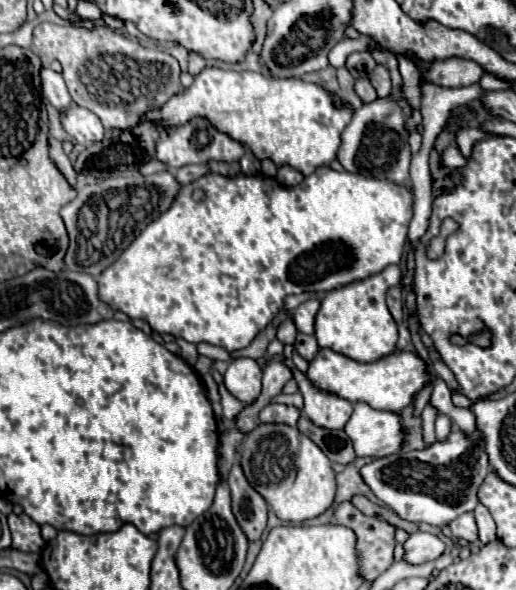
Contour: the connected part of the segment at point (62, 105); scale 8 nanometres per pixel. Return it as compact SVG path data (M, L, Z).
M47 66L41 70L41 86L43 86L45 98L47 98L59 112L61 112L61 110L67 110L67 108L73 104L73 100L71 100L71 96L69 96L69 90L67 90L67 86L65 86L63 76L57 74L57 72L53 72L53 70L47 68Z

